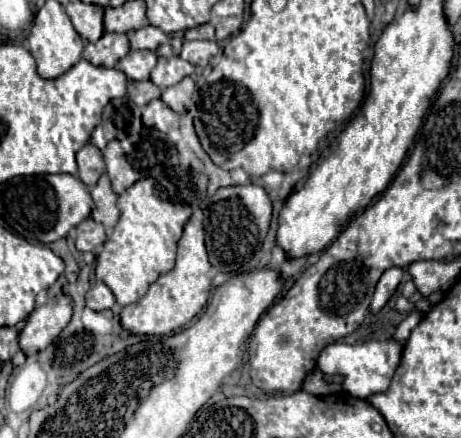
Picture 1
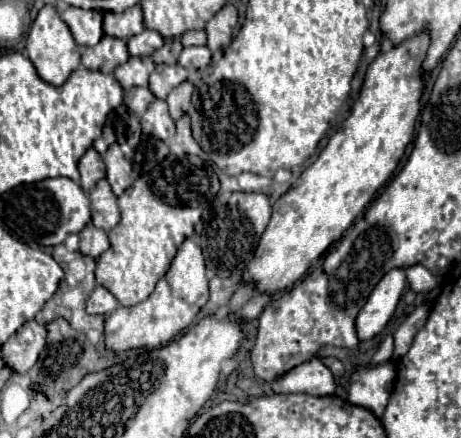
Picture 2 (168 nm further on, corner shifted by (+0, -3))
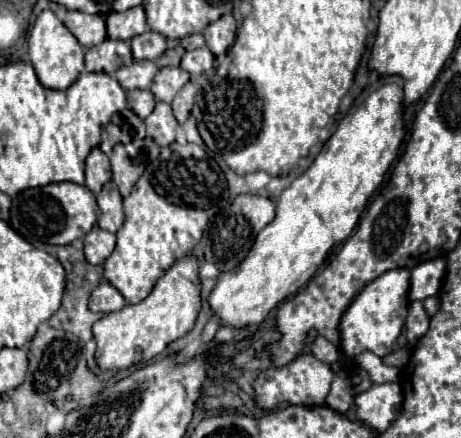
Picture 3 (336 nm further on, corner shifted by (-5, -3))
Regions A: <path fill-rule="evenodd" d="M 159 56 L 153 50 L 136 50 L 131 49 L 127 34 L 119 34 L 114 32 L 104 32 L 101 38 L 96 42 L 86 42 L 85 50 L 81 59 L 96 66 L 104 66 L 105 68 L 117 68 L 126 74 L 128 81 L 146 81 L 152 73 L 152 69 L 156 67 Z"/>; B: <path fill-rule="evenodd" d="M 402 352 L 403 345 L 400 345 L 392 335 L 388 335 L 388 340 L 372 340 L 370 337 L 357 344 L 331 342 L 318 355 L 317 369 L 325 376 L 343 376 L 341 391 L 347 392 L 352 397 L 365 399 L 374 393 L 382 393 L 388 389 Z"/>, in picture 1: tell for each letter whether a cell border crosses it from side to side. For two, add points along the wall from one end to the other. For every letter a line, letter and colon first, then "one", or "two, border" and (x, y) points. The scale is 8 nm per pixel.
A: two, border (131, 49), (122, 58), (115, 67)
B: one

